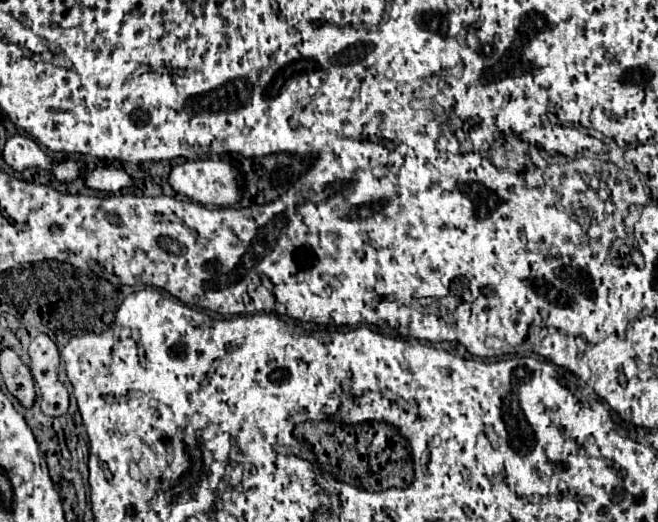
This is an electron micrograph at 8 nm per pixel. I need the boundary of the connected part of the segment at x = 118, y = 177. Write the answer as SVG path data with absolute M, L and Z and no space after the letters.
M99 167L93 171L87 171L83 175L83 183L87 189L101 191L101 193L117 193L125 187L133 185L133 177L127 175L123 169L115 167Z

